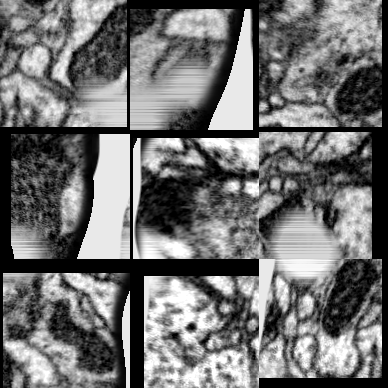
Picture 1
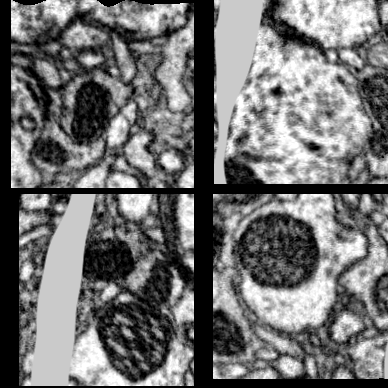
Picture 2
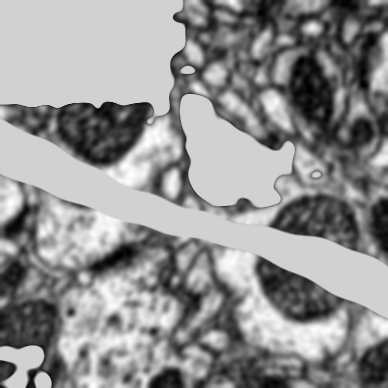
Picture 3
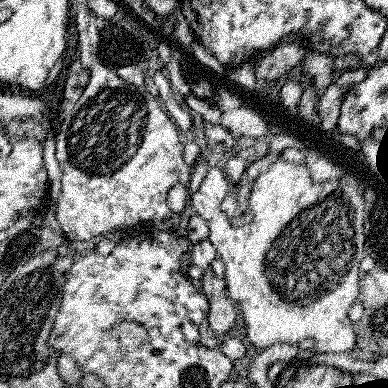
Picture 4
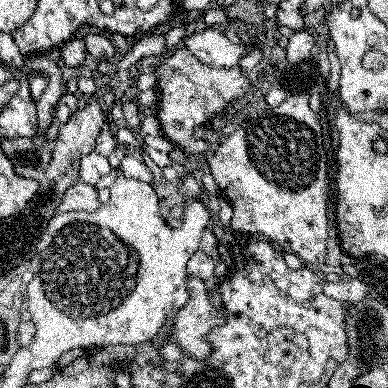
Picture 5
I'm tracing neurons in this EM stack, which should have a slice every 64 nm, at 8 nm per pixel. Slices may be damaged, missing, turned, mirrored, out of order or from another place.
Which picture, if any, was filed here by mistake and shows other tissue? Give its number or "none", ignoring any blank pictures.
none

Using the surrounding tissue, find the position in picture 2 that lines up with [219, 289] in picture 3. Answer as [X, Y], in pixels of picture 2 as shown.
[359, 278]

